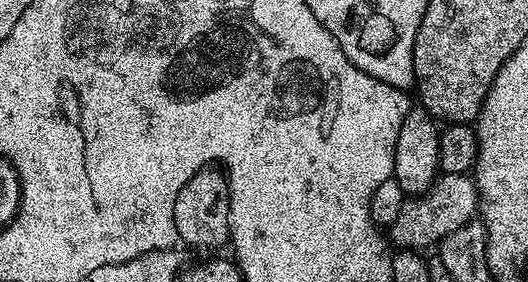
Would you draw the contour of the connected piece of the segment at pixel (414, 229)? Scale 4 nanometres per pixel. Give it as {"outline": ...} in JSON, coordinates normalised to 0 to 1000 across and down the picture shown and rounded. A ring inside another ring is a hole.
{"outline":[[[837,613],[799,695],[786,695],[763,723],[758,762],[735,805],[735,840],[761,890],[799,890],[805,869],[828,872],[856,819],[871,819],[900,780],[905,752],[905,660],[896,624],[881,613]],[[746,851],[746,855],[744,855]]]}

